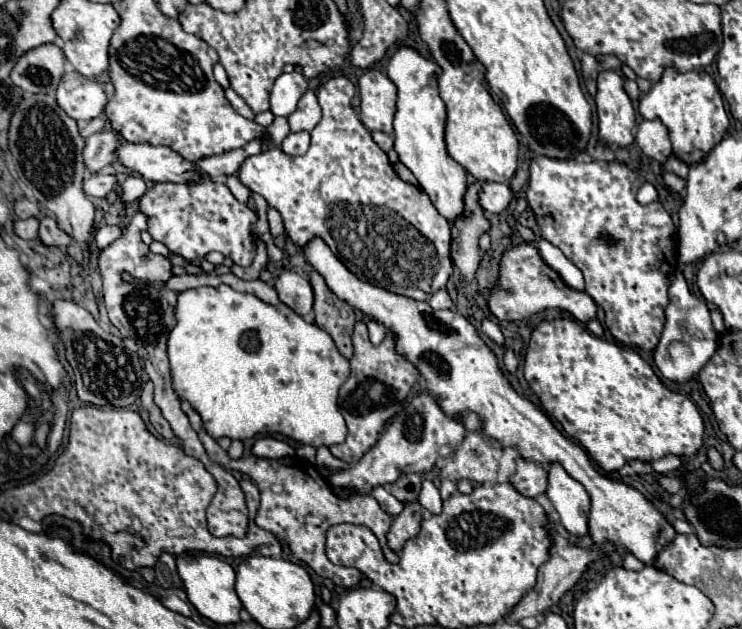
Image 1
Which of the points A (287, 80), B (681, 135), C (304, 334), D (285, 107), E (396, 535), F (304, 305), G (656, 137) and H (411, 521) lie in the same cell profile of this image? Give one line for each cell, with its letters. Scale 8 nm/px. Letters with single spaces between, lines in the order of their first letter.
A D
B
C
E H
F
G

